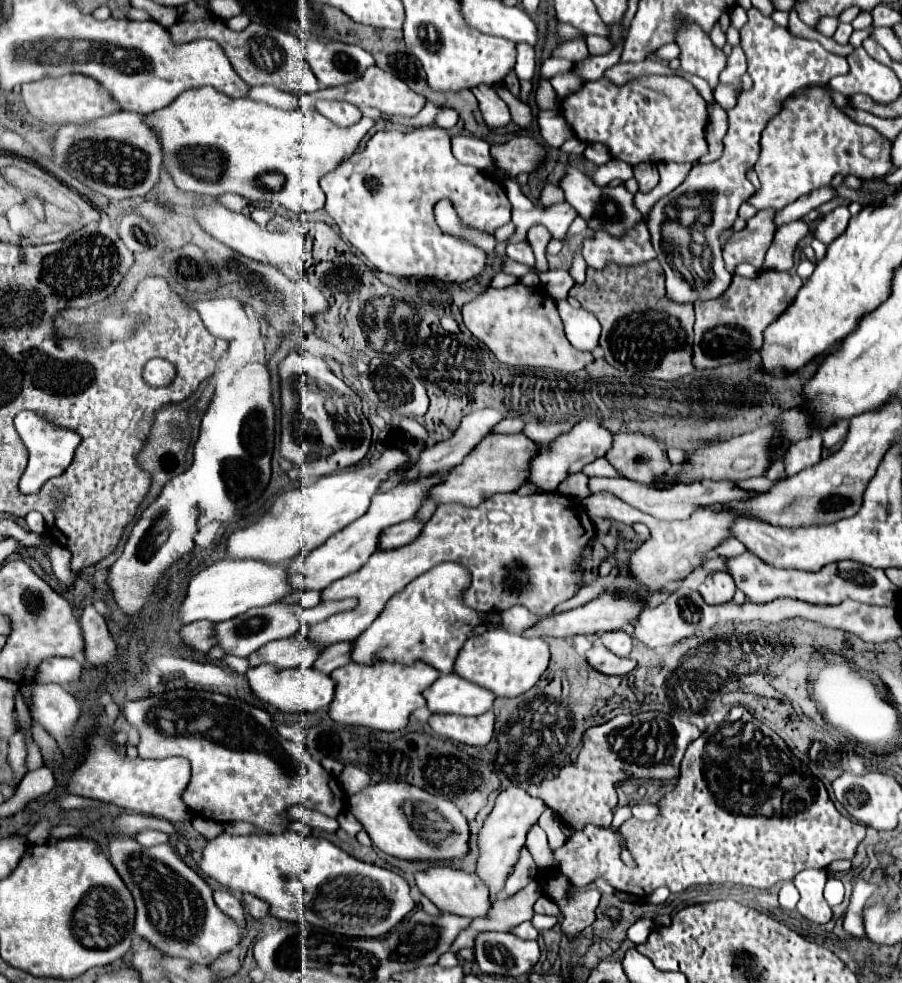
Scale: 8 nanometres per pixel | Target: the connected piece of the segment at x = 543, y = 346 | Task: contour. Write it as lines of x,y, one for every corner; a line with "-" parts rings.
512,286
488,288
462,308
462,316
466,328
508,366
578,372
594,360
590,352
580,352
568,342
562,320
556,312
556,300
546,292
512,292

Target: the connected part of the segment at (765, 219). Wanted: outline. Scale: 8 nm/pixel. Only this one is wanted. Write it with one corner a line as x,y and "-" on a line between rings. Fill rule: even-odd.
760,210
754,218
748,220
748,226
742,232
734,232
728,238
728,242
724,246
724,262
730,272
734,272
734,268
742,262
750,262
752,266
764,264
764,254
770,248
770,240
774,238
774,230
776,230
774,228
774,214
776,214
776,210

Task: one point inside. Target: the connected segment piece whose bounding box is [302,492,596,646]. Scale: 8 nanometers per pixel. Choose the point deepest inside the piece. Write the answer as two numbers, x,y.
526,550

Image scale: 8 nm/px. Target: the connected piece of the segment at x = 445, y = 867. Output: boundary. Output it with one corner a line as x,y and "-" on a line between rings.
438,864
432,866
420,874
416,874
416,886
424,896
428,896
440,910
448,910
452,914
460,916
470,916
470,918
480,918
488,912
490,900
488,900
488,890
486,886
476,878
466,874
464,870
452,868
450,864

